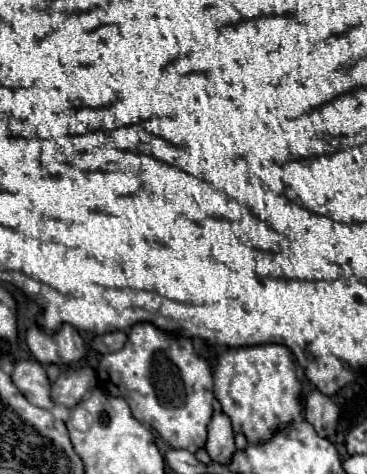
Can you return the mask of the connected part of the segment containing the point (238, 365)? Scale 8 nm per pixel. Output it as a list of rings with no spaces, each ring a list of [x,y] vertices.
[[[262,344],[246,348],[228,348],[218,356],[214,368],[214,396],[222,404],[224,414],[230,416],[234,432],[242,432],[248,442],[266,442],[276,428],[288,424],[294,412],[300,412],[300,380],[296,378],[296,360],[294,354],[282,344]]]

